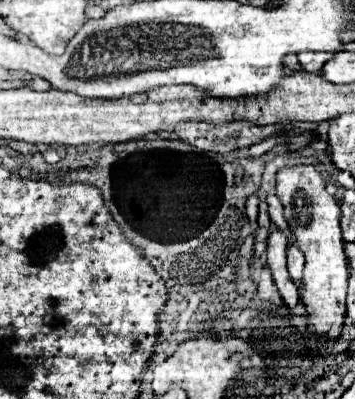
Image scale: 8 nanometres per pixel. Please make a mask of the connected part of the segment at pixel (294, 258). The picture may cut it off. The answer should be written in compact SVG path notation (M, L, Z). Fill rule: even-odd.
M292 244L292 246L288 248L288 274L290 274L290 280L298 284L298 282L302 280L302 270L304 270L302 252L298 250L296 244Z

